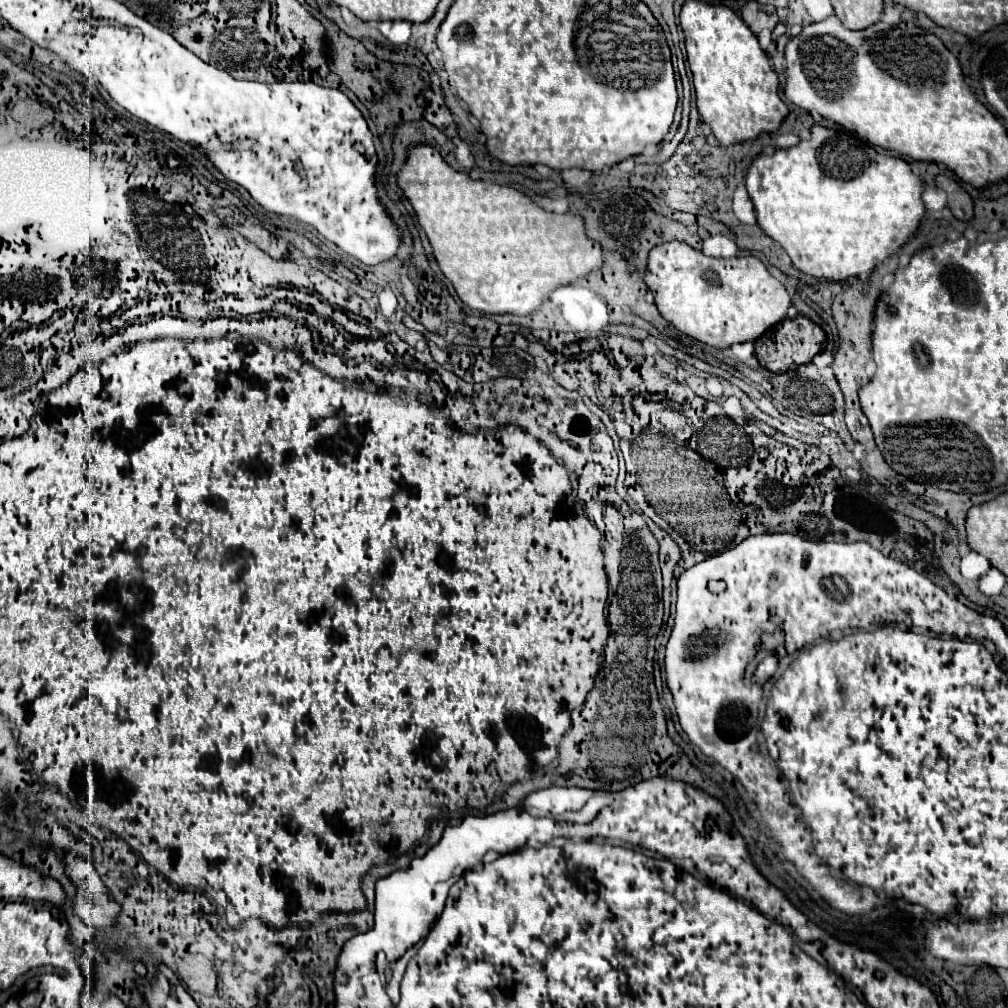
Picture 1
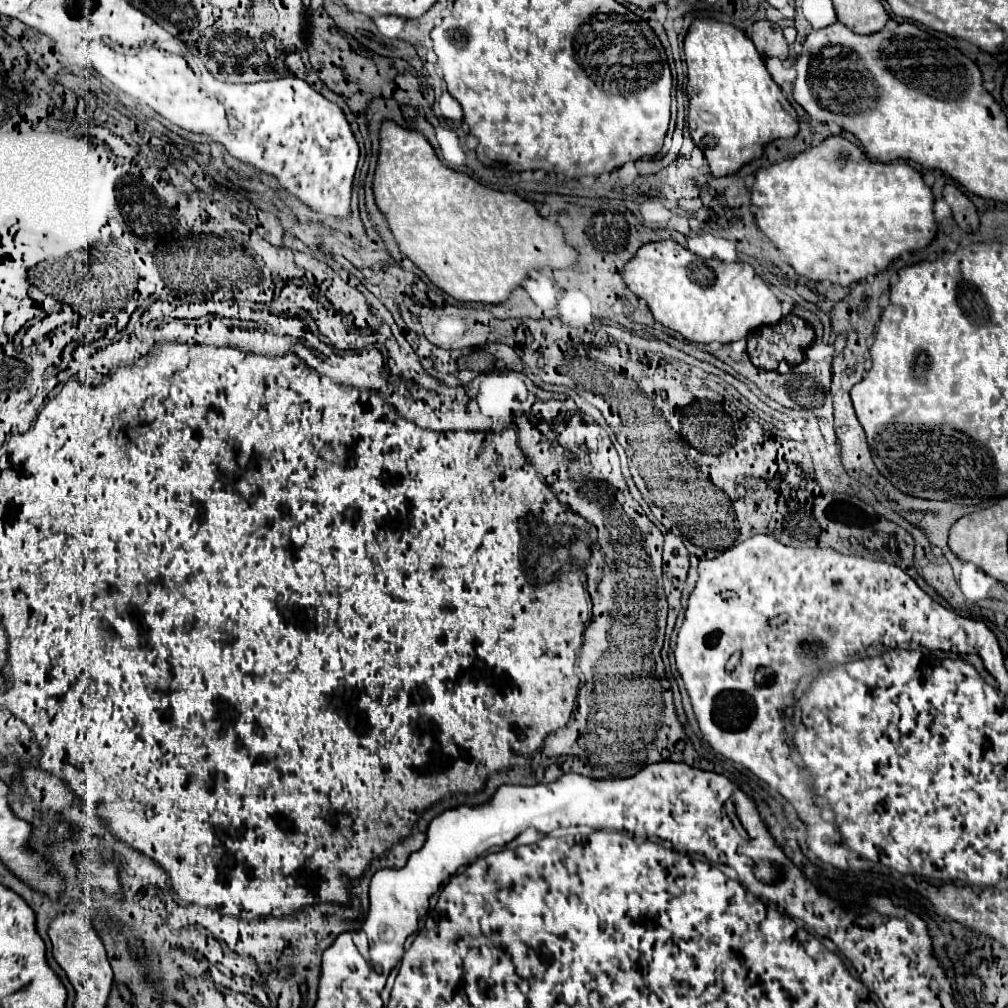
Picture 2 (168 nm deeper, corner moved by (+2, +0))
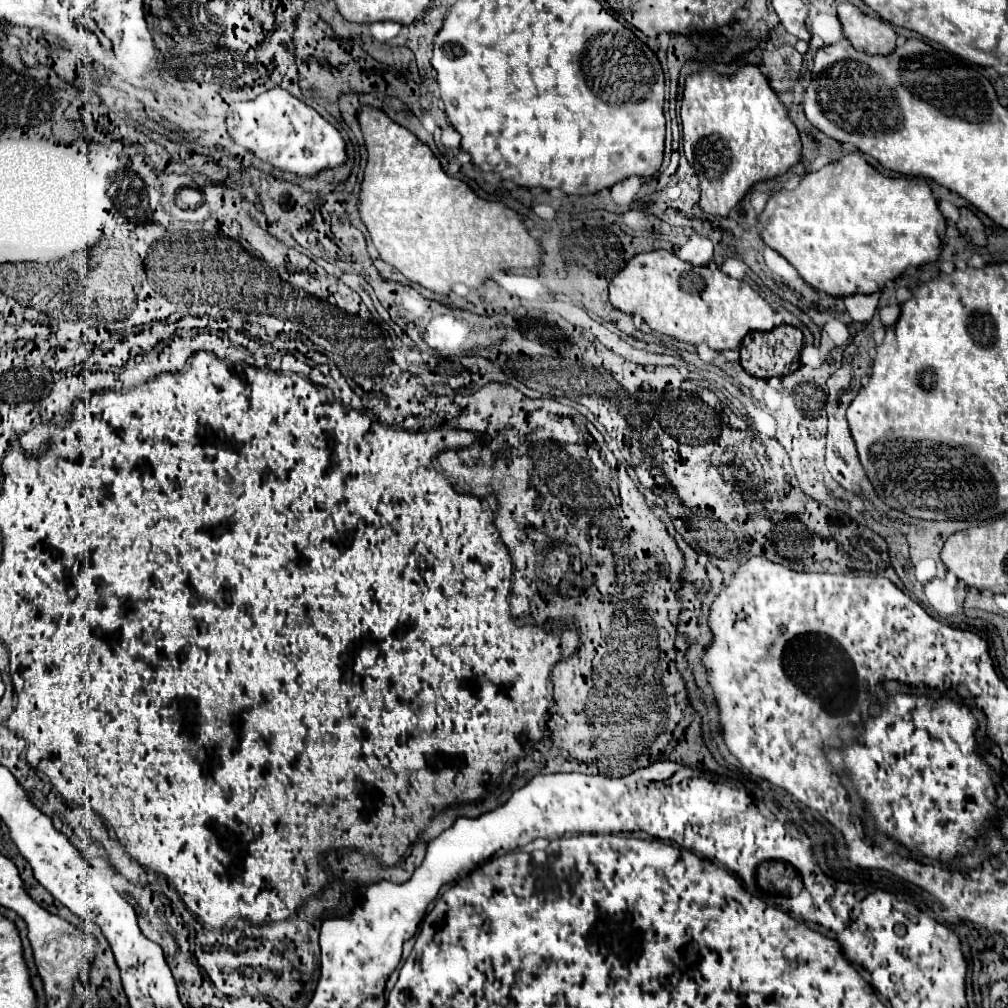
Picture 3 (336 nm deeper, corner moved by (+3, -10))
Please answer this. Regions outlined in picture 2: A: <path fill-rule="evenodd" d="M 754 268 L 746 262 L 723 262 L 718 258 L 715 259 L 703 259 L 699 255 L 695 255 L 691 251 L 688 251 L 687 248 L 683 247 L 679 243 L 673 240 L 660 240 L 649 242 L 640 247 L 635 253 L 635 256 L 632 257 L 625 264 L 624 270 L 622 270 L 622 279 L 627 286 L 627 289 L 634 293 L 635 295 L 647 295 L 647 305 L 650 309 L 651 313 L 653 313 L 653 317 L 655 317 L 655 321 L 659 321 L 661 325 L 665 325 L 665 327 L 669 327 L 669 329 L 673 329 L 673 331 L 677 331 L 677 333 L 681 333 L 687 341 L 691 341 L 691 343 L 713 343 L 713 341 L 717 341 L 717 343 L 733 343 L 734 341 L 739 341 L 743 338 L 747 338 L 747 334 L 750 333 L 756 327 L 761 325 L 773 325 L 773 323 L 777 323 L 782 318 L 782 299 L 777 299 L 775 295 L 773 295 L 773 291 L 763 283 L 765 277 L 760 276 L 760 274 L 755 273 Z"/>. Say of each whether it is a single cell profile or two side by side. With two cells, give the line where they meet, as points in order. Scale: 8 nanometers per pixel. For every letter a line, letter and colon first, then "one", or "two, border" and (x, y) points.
A: one

